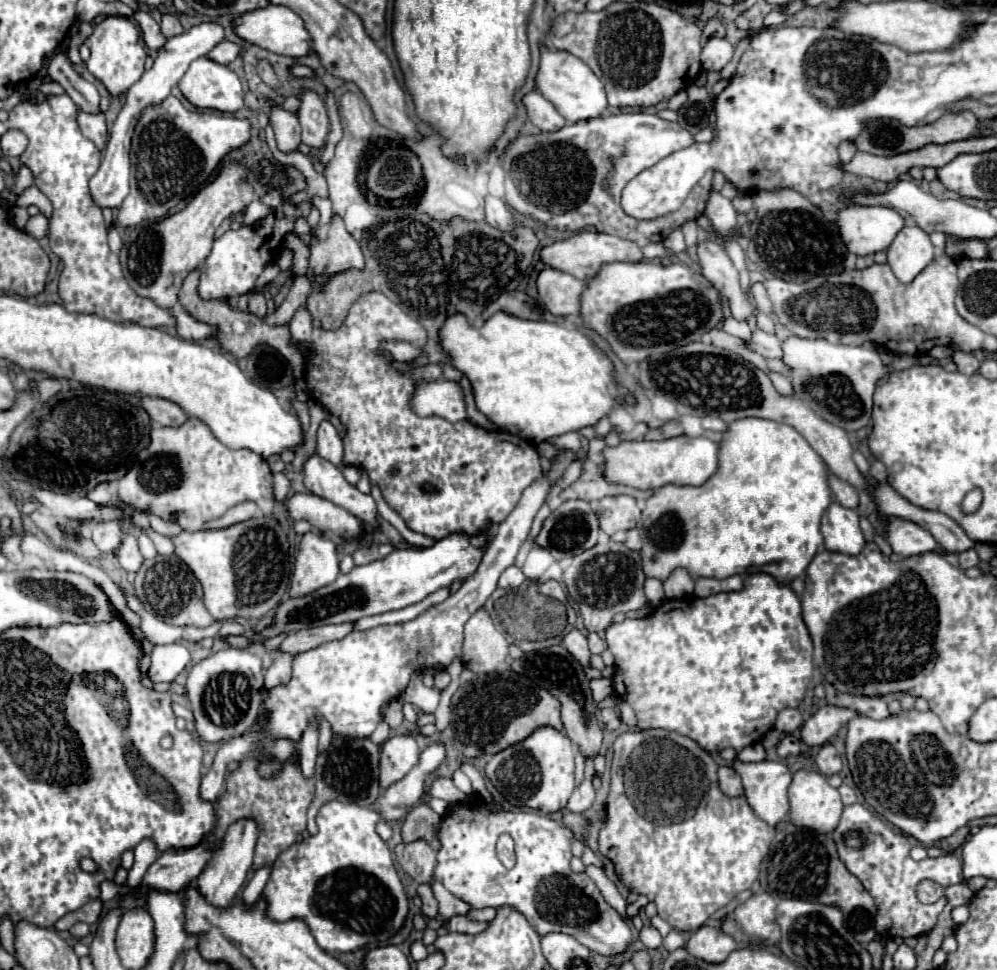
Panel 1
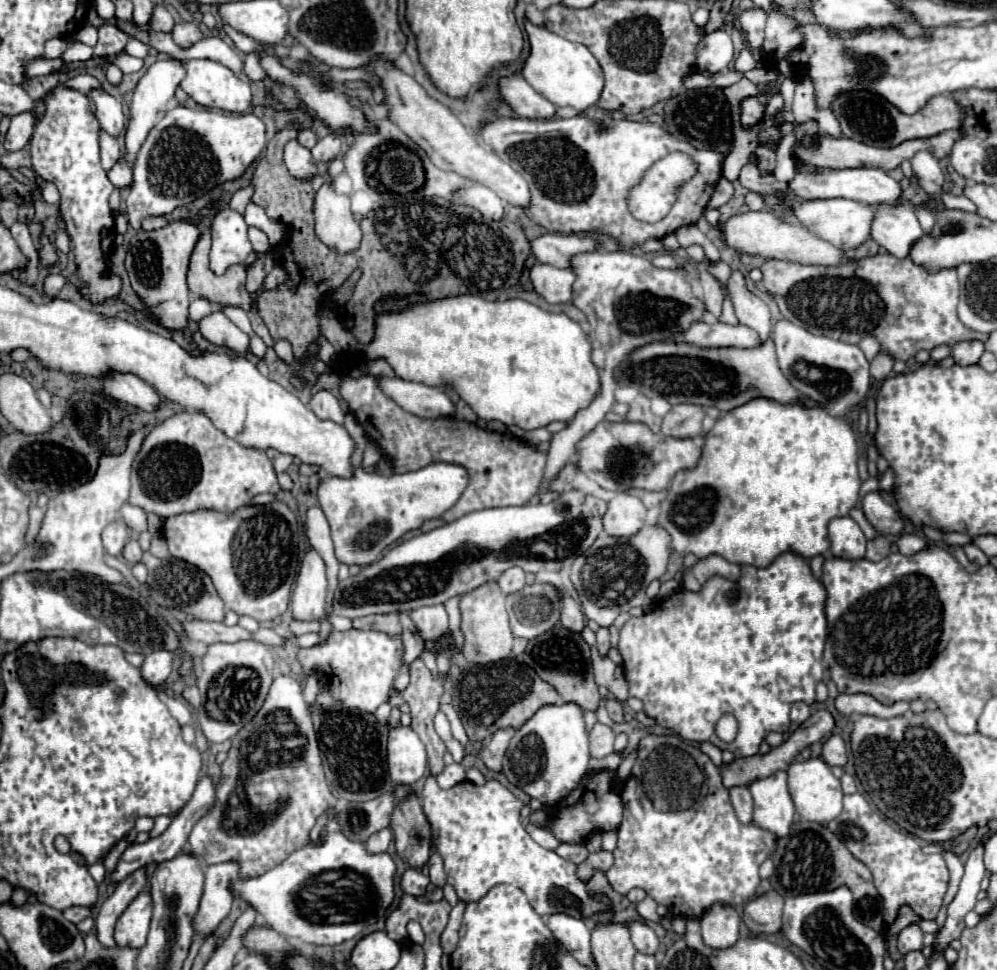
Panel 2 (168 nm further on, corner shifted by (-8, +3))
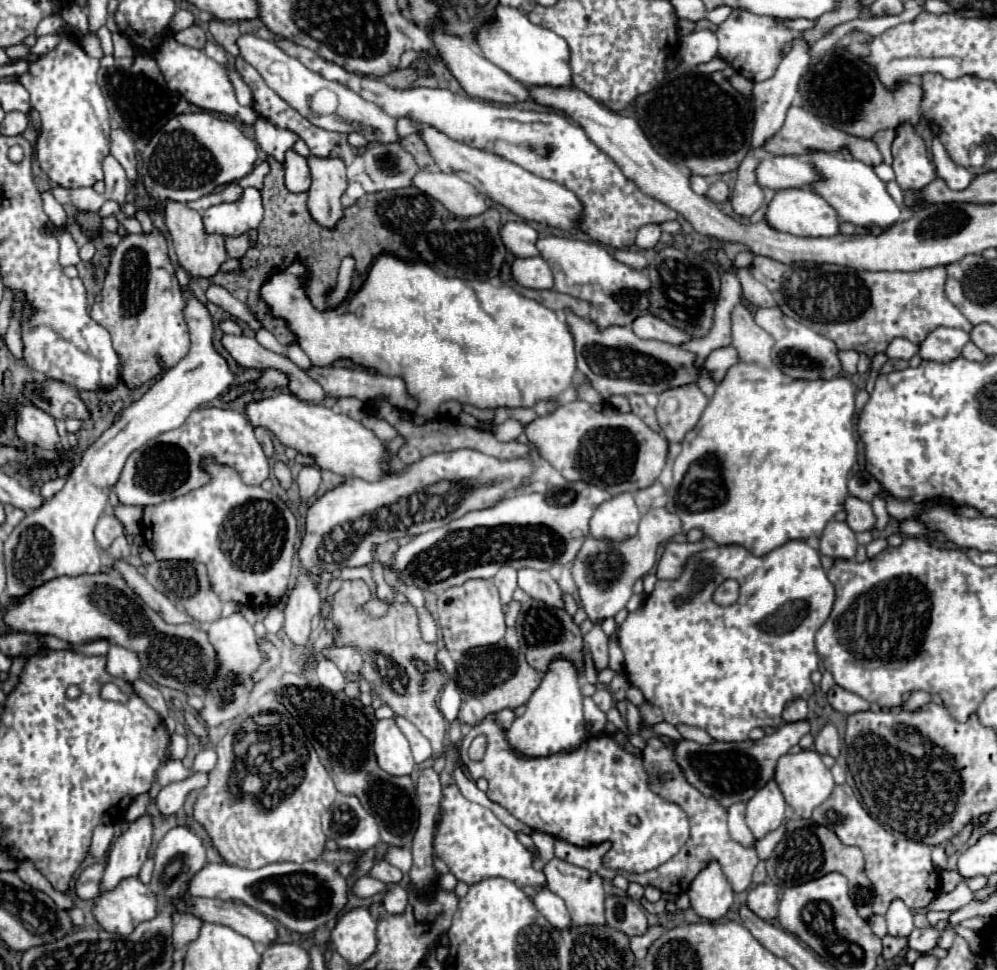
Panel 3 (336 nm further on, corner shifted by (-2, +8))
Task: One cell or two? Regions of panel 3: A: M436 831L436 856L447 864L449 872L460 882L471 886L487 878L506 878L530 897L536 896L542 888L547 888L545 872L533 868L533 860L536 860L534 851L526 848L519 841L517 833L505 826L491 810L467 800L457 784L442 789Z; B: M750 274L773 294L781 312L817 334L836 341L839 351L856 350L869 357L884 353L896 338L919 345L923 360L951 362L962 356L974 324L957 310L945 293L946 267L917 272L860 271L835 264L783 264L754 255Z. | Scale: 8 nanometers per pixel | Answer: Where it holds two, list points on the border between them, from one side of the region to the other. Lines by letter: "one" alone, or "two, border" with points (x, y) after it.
A: one
B: two, border (970, 332), (957, 327), (941, 326), (934, 330), (919, 345)

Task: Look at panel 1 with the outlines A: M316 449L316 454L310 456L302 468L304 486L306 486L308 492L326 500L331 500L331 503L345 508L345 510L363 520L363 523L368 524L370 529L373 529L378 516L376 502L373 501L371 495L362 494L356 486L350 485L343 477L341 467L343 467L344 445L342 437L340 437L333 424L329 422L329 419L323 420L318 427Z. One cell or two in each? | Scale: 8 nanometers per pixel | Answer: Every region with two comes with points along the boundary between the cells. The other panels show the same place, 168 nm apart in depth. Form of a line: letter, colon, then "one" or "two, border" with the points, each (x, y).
A: two, border (316, 454), (328, 460), (340, 468)

